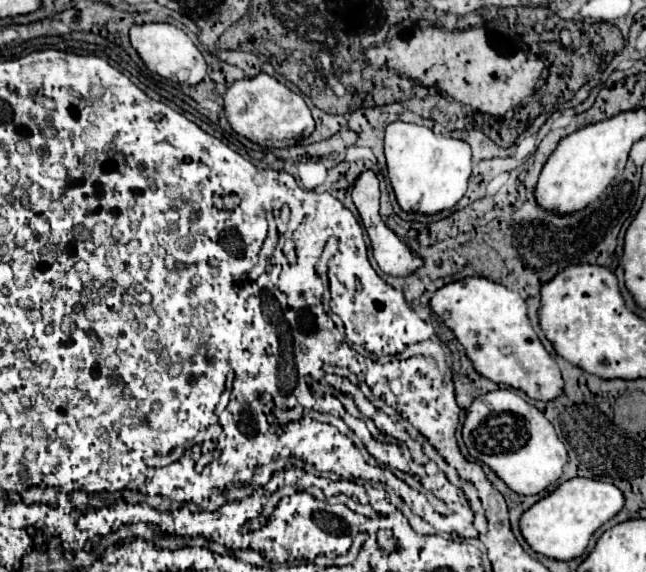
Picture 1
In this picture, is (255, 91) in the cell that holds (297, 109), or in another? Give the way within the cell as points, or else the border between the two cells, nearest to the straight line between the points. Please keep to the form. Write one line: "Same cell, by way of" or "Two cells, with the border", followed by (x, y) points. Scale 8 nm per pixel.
Same cell, by way of (276, 109)

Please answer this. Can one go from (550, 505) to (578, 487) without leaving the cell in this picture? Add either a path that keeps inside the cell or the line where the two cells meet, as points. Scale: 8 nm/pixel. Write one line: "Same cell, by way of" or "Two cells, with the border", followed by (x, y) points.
Same cell, by way of (567, 499)

